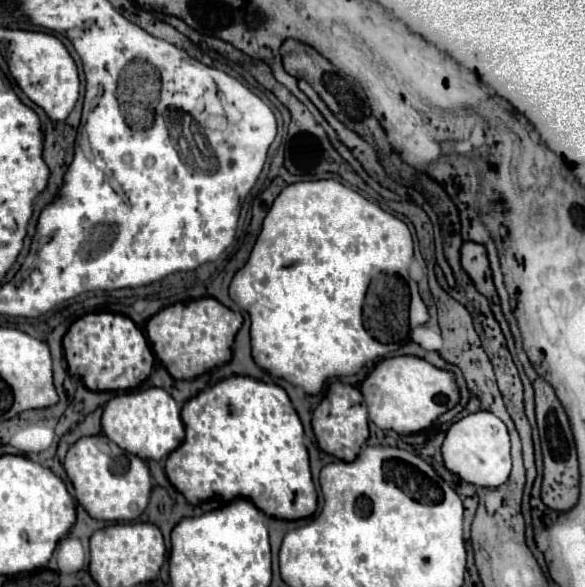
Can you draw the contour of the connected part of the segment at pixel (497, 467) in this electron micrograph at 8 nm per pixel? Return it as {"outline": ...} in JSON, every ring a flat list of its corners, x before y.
{"outline":[[488,410,472,412,450,426,442,444,444,466,458,474,462,480,482,486,482,488,496,488,504,484,512,470,510,458,510,436,504,422]]}

